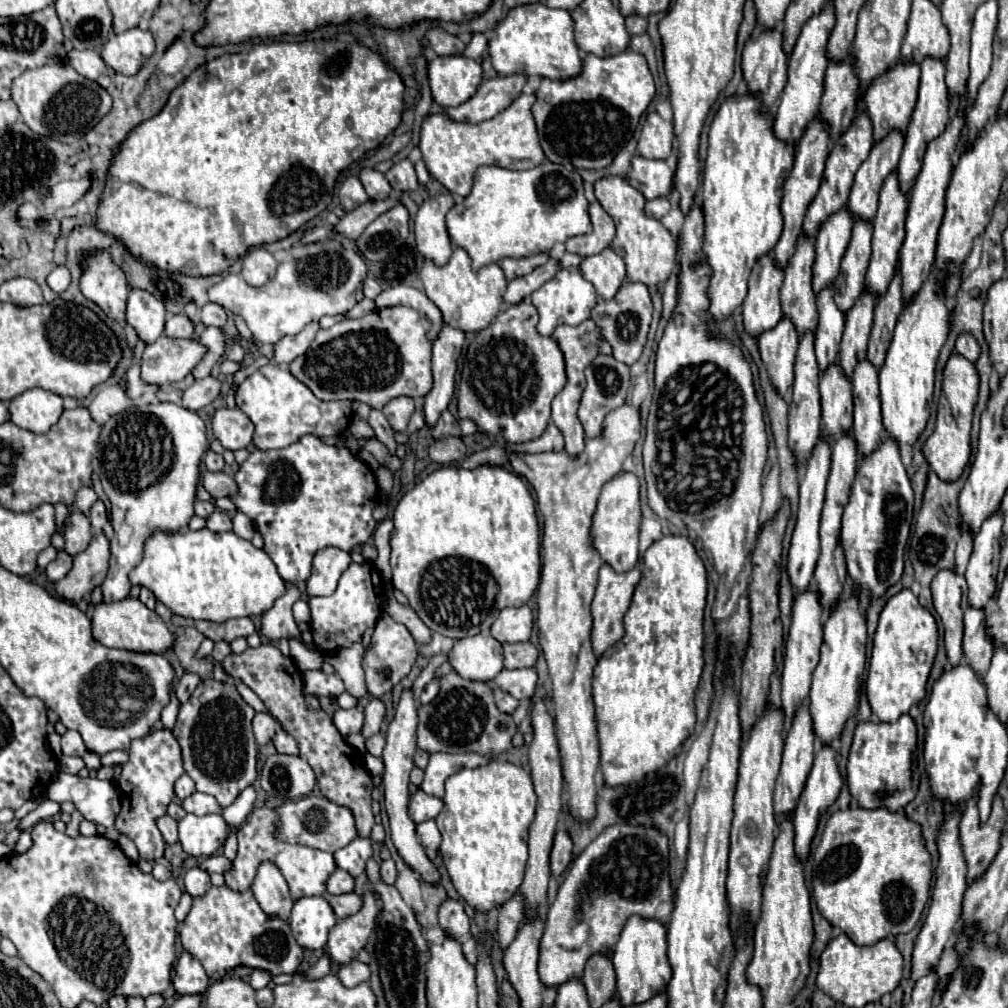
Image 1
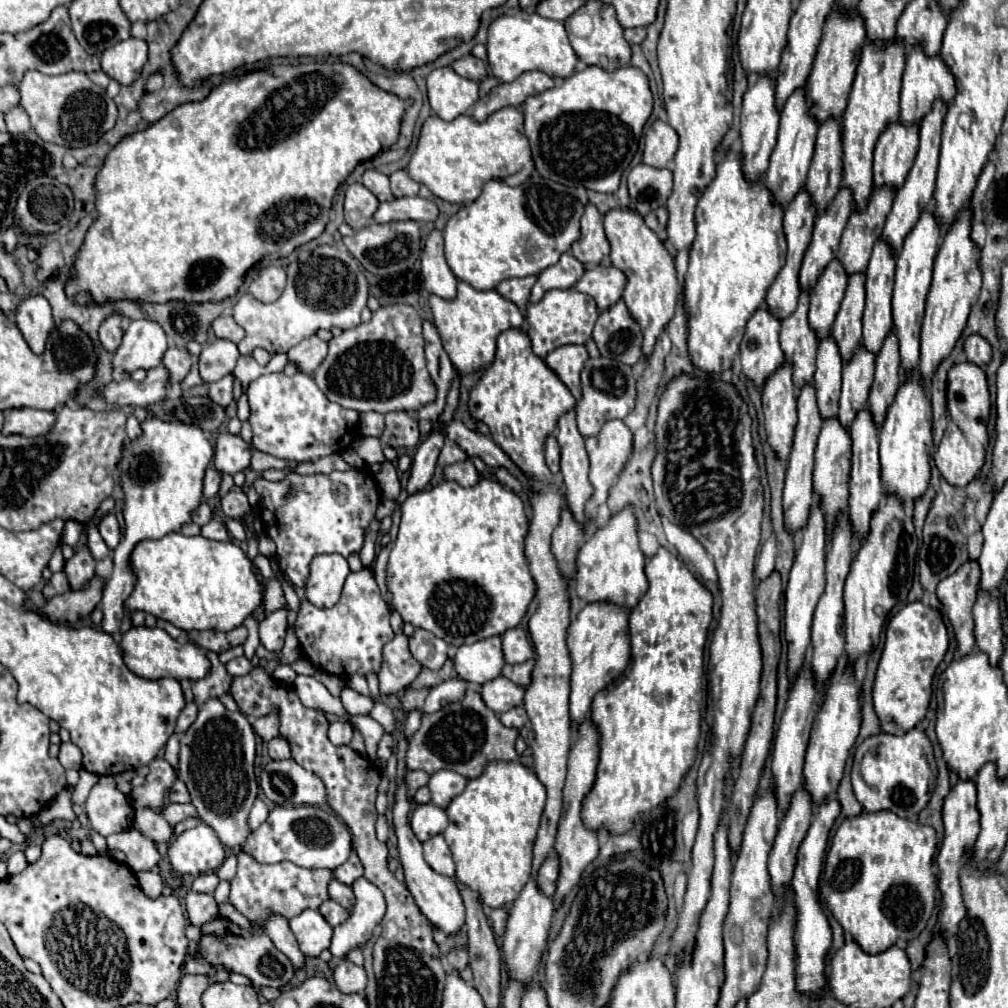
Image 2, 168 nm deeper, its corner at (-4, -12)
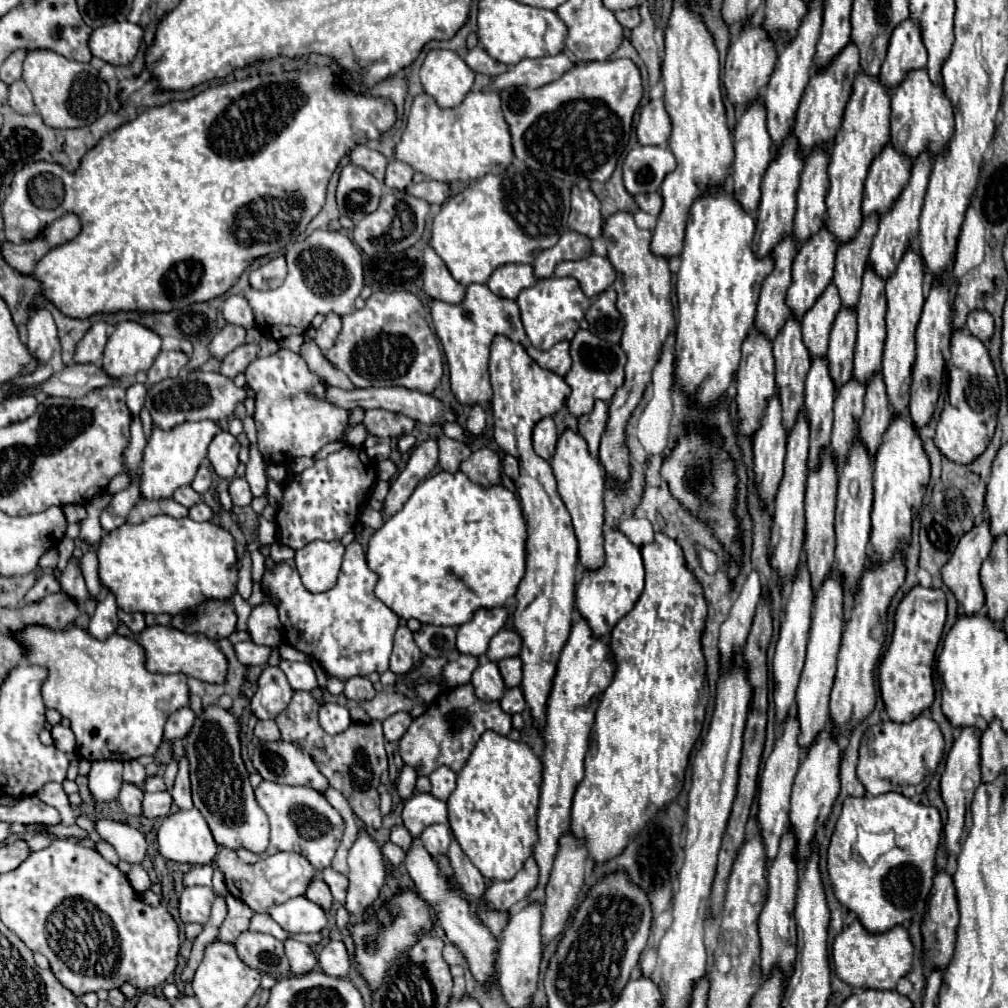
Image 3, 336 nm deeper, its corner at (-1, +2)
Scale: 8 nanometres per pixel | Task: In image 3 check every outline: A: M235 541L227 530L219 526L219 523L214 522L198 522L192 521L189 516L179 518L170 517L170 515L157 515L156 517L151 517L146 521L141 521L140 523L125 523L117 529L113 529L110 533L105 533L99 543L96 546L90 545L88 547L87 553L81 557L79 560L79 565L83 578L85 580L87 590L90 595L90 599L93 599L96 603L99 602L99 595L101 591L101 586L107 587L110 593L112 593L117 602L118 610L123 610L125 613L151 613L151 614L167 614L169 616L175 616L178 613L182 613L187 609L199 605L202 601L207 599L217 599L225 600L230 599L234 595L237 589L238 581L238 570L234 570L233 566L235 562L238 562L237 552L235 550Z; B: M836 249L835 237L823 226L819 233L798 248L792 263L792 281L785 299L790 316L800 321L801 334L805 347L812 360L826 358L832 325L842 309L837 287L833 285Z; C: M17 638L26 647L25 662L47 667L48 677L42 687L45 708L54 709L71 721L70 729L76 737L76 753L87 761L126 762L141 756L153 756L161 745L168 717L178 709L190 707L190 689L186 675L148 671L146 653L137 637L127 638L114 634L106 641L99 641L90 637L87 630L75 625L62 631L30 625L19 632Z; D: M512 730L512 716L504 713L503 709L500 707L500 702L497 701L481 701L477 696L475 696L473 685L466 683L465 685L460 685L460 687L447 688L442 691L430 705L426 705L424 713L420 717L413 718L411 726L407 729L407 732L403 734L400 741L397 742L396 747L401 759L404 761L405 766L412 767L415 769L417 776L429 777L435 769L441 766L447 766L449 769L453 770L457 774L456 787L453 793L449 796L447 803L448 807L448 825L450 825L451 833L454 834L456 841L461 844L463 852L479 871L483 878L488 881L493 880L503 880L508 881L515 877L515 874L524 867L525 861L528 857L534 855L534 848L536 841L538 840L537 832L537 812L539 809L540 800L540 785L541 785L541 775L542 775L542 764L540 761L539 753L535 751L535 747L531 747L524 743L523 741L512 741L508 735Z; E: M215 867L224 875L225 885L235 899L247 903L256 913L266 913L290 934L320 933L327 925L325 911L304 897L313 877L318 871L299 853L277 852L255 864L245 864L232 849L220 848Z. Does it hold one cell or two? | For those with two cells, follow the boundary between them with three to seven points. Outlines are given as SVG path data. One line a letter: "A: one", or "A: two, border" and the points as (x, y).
A: two, border (96, 546), (97, 576), (98, 582), (101, 585)
B: two, border (831, 282), (803, 314), (800, 322)
C: one
D: two, border (507, 736), (488, 729), (474, 743), (469, 756), (458, 771), (458, 774)
E: two, border (303, 896), (293, 896), (283, 902), (273, 904), (266, 912)

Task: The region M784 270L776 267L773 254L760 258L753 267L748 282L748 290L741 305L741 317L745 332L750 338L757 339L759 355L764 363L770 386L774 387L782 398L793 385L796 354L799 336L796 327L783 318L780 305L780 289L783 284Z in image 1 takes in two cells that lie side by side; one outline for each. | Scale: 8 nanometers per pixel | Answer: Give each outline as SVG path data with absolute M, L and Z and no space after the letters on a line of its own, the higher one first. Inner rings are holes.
M772 253L754 264L740 312L750 338L758 340L766 331L774 330L783 319L780 305L783 276L784 270L776 267Z
M783 318L774 330L766 331L757 341L770 386L783 398L795 377L795 359L799 347L796 327L789 319Z

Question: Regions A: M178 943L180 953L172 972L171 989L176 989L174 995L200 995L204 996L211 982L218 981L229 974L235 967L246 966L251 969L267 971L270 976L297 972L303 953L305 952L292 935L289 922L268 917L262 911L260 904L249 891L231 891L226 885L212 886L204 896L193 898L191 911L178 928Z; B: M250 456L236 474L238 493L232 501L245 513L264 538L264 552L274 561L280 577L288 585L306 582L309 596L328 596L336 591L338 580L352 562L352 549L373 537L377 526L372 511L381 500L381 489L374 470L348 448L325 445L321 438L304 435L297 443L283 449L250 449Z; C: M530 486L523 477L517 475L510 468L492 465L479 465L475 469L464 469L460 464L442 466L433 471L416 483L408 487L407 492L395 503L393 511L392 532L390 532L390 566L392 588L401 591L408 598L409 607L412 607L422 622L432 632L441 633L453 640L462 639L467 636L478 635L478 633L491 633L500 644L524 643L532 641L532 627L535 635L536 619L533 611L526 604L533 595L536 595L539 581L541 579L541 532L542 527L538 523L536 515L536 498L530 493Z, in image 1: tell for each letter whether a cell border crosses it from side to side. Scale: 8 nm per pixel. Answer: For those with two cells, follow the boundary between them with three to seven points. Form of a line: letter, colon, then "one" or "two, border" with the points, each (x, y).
A: two, border (182, 950), (184, 949), (189, 952), (203, 966), (207, 977), (211, 981)
B: two, border (349, 552), (336, 546), (320, 548), (313, 555), (310, 573), (306, 582)
C: two, border (525, 604), (505, 606), (497, 614), (489, 628), (489, 632)

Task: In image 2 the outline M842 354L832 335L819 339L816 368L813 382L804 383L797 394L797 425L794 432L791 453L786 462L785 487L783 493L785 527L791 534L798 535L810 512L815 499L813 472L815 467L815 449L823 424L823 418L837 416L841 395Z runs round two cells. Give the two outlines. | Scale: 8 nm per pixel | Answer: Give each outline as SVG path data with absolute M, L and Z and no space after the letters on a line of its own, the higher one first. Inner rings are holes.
M832 335L819 339L813 385L822 418L837 416L841 395L842 354Z
M813 382L804 383L797 394L797 425L794 432L791 453L786 462L785 487L783 493L785 527L791 534L798 535L810 512L815 499L813 472L815 467L815 449L818 442L823 418L818 410L816 391Z

